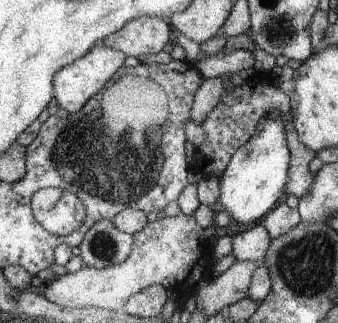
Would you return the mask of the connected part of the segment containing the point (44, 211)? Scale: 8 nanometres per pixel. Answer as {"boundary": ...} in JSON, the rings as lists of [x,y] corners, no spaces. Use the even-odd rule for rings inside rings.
{"boundary":[[[44,188],[31,199],[35,218],[49,232],[57,236],[67,236],[76,231],[86,217],[82,199],[66,189]]]}

